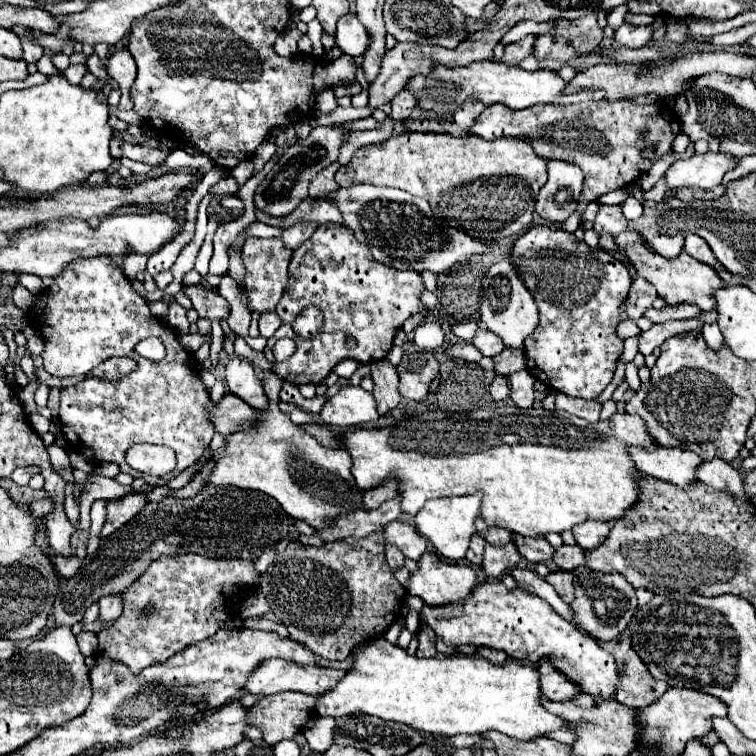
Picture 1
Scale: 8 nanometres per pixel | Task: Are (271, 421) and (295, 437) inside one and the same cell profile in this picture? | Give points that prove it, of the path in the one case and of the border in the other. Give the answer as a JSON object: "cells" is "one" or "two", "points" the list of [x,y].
{"cells":"one","points":[[296,433]]}

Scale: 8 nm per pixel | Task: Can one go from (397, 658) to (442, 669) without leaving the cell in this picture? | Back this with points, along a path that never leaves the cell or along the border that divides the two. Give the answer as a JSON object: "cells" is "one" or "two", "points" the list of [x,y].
{"cells":"one","points":[[420,668]]}

